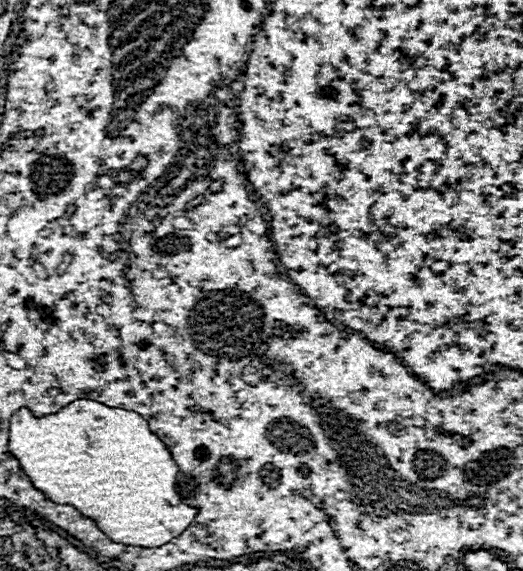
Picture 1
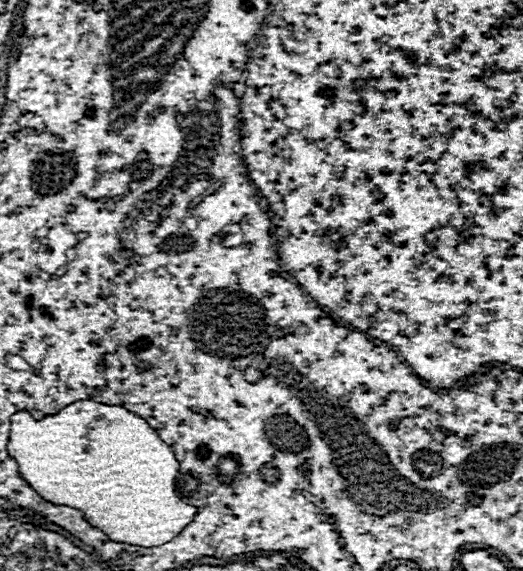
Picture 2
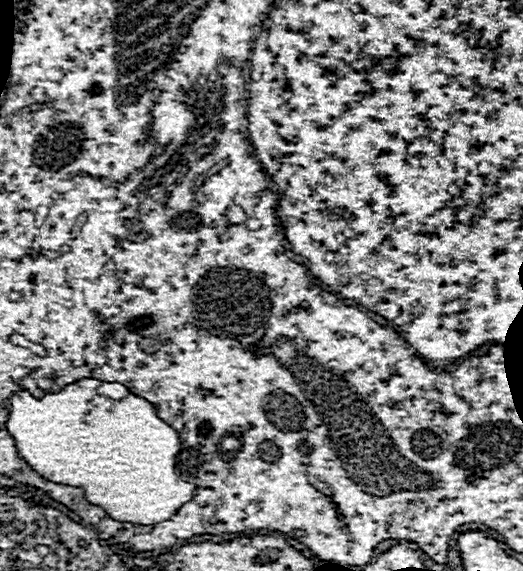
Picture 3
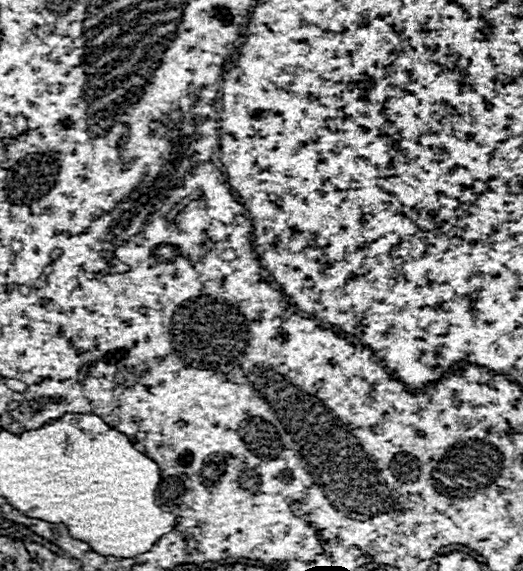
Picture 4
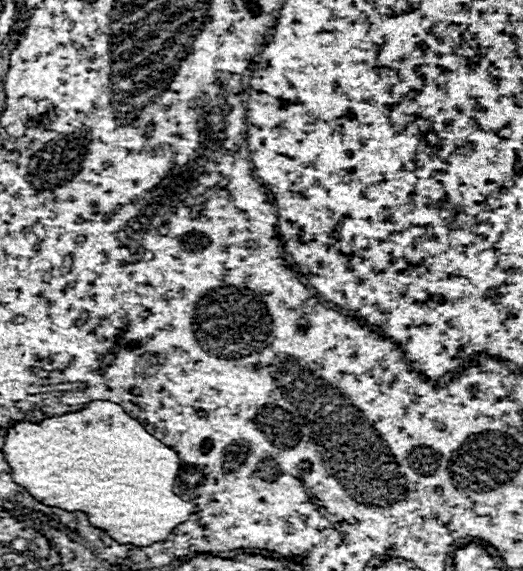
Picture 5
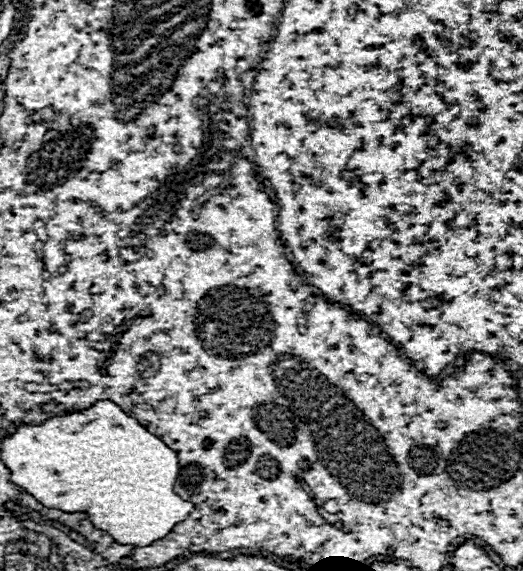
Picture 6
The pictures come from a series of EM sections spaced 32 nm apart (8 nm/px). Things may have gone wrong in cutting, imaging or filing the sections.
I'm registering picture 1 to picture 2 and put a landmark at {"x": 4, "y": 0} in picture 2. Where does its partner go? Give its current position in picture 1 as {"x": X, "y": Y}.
{"x": 4, "y": 0}

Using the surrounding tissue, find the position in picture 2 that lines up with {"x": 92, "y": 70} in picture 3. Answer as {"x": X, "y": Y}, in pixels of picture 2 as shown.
{"x": 87, "y": 92}

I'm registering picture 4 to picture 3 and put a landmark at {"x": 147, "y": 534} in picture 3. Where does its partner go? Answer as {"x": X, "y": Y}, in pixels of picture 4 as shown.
{"x": 129, "y": 567}

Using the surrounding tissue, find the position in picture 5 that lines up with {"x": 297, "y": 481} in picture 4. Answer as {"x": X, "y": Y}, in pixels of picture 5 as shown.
{"x": 316, "y": 473}

